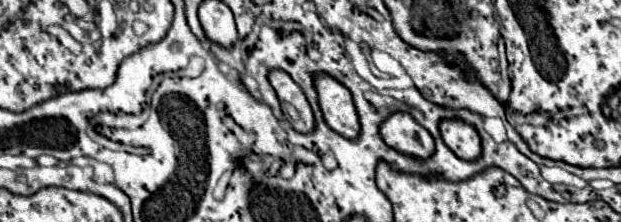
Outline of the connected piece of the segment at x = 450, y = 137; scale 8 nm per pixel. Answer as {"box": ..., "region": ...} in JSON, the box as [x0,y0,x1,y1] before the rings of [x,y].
{"box":[441,120,481,160],"region":[[[443,120],[441,126],[443,142],[451,148],[451,152],[463,160],[477,160],[481,156],[481,138],[477,130],[461,120]]]}

